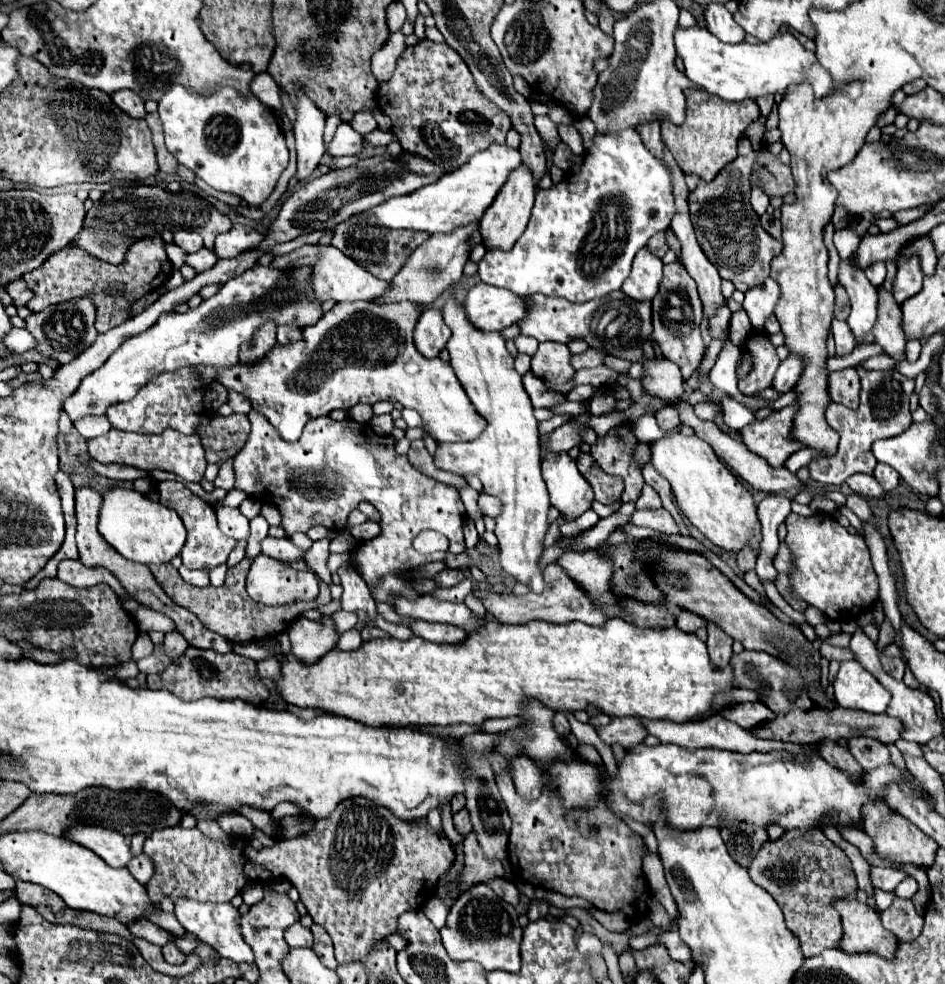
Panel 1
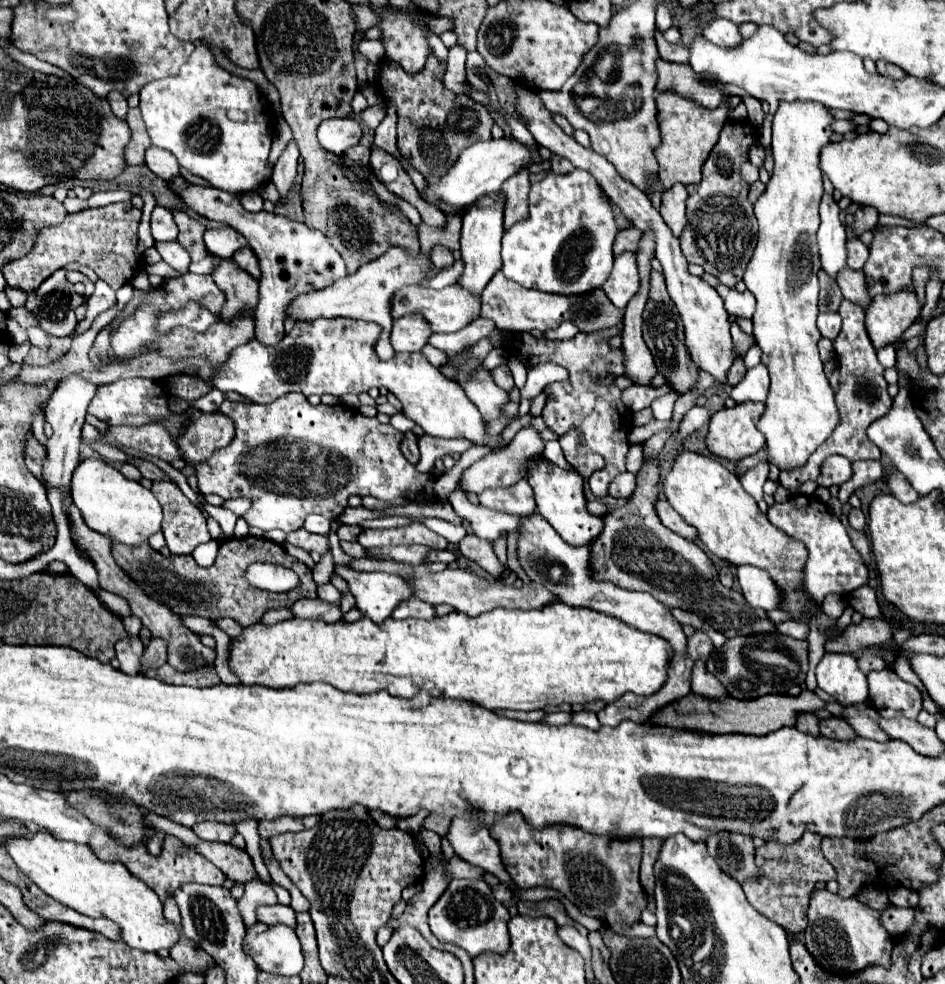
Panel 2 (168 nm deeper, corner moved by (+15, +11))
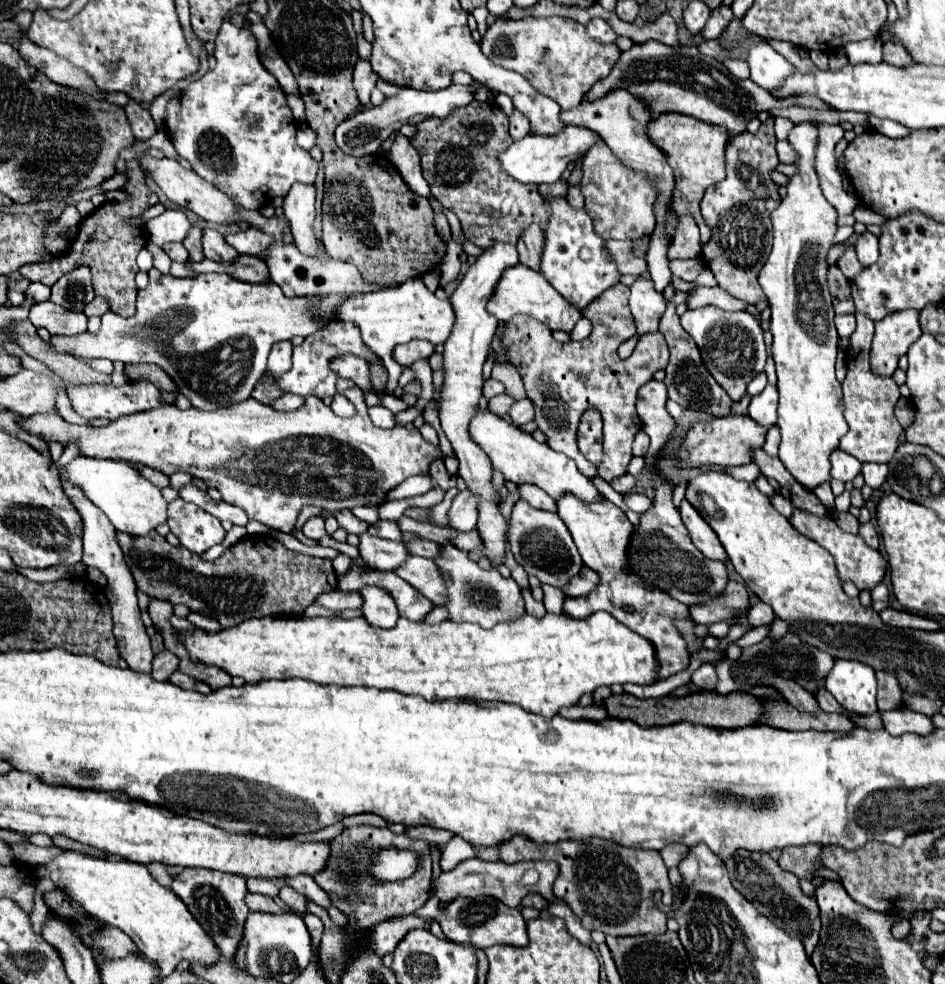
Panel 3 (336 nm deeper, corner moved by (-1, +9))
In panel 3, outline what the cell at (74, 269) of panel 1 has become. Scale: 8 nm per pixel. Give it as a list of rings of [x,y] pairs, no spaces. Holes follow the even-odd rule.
[[[136,158],[126,160],[126,178],[128,178],[128,184],[122,188],[122,192],[126,192],[128,198],[124,202],[104,202],[90,216],[86,216],[84,222],[78,226],[78,236],[74,238],[74,242],[70,242],[68,254],[58,256],[52,262],[30,262],[28,266],[20,268],[20,274],[30,282],[42,282],[46,286],[54,286],[54,282],[62,274],[74,270],[74,262],[90,262],[95,295],[108,298],[110,310],[120,314],[122,318],[134,316],[134,304],[138,294],[138,288],[134,282],[134,276],[138,272],[136,256],[146,244],[146,232],[140,226],[126,224],[126,218],[140,216],[146,208],[158,204],[158,196],[146,186],[146,174],[142,172]]]

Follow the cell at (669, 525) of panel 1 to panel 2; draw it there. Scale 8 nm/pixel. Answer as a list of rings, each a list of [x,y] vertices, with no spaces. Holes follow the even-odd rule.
[[[658,500],[658,502],[656,502],[656,514],[660,516],[660,522],[662,522],[666,528],[670,528],[672,532],[680,534],[680,536],[686,538],[686,540],[692,540],[694,528],[692,528],[690,524],[686,524],[684,518],[682,518],[666,500]]]

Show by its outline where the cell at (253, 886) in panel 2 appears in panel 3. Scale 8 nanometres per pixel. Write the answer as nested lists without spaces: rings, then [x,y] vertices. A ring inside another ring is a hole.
[[[284,886],[280,898],[282,898],[282,902],[286,902],[294,912],[306,914],[306,902],[308,902],[308,898],[306,898],[304,894],[296,892],[292,886]]]

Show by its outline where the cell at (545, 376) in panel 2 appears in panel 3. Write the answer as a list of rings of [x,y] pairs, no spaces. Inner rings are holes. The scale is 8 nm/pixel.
[[[530,400],[514,402],[508,414],[510,414],[510,418],[512,418],[512,424],[514,424],[514,426],[522,426],[522,424],[526,424],[526,422],[530,422],[530,420],[534,418],[532,402],[530,402]]]

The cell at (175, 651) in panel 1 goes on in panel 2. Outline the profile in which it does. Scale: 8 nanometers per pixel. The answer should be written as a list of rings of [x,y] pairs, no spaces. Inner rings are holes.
[[[152,638],[144,650],[142,666],[144,668],[160,668],[166,662],[166,648],[168,648],[168,644],[164,644],[164,640]]]

